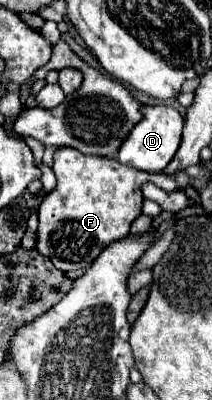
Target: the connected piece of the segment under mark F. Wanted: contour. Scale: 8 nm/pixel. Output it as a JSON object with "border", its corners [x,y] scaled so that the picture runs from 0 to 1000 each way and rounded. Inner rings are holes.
{"border":[[[283,368],[245,413],[274,468],[179,523],[179,628],[302,683],[406,673],[519,608],[613,588],[623,553],[670,533],[670,463],[722,455],[778,478],[849,473],[769,433],[689,433],[575,413],[557,398],[396,388],[368,373]]]}

